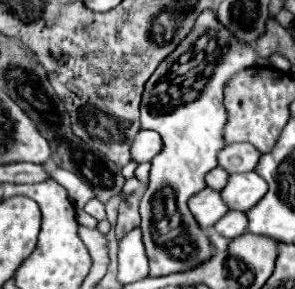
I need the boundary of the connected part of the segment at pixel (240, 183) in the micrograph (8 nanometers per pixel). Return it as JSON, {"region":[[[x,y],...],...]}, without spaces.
{"region":[[[255,171],[231,175],[227,187],[221,191],[229,209],[239,211],[249,211],[251,207],[255,207],[265,193],[267,193],[267,181],[261,179]]]}

